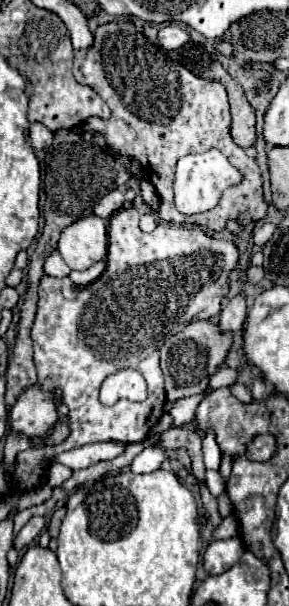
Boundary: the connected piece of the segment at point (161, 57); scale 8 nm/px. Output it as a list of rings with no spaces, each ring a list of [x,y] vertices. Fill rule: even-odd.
[[[112,21],[100,25],[94,31],[92,47],[74,55],[74,77],[78,83],[90,85],[112,107],[112,117],[108,121],[90,117],[82,125],[84,131],[104,133],[106,145],[112,151],[140,161],[150,177],[148,181],[156,187],[162,201],[156,211],[162,221],[198,223],[214,231],[222,231],[228,219],[246,225],[250,221],[260,221],[266,215],[268,207],[262,199],[260,169],[256,161],[250,159],[230,137],[228,97],[222,83],[196,77],[184,65],[172,61],[168,53],[148,41],[148,37],[132,21]],[[212,147],[222,149],[230,163],[242,171],[244,180],[232,187],[242,187],[244,193],[222,195],[212,211],[184,217],[176,211],[172,197],[176,161],[182,155],[208,151]]]

